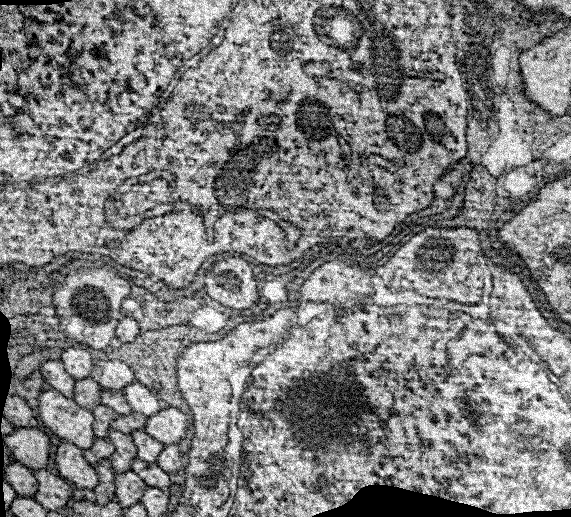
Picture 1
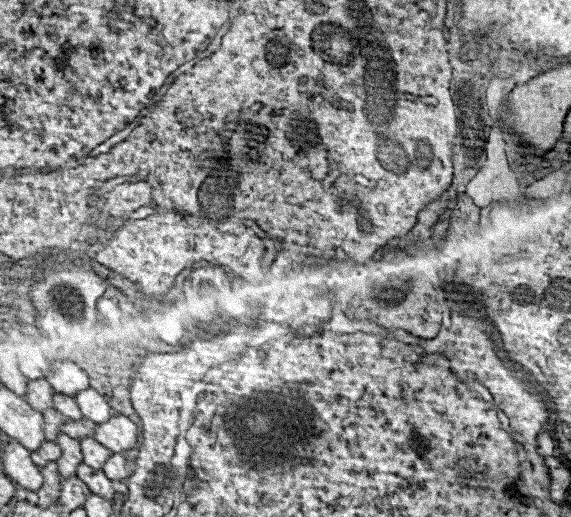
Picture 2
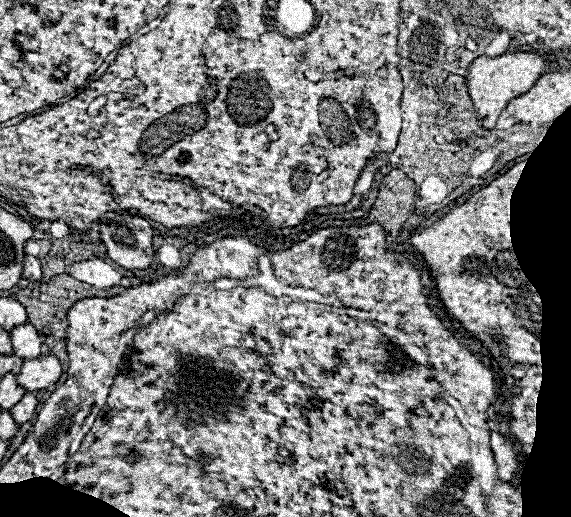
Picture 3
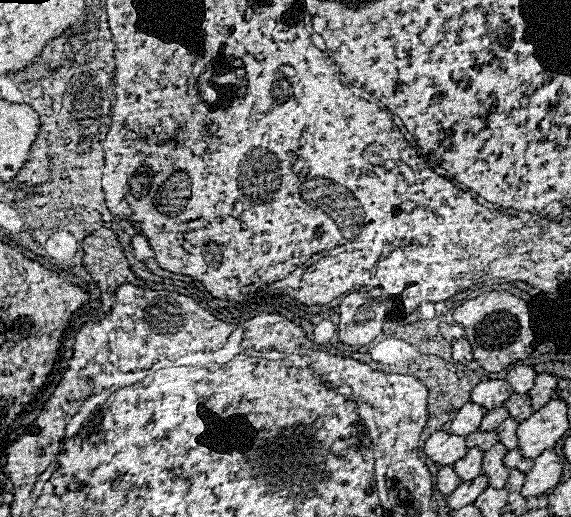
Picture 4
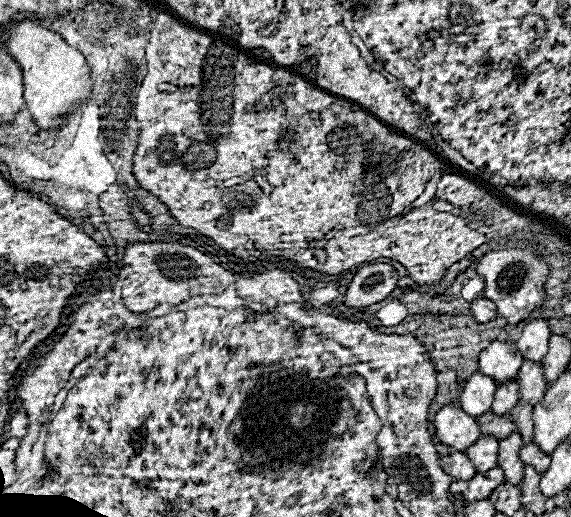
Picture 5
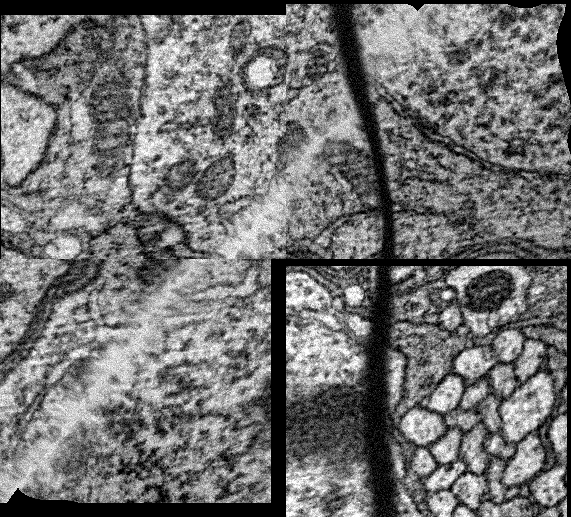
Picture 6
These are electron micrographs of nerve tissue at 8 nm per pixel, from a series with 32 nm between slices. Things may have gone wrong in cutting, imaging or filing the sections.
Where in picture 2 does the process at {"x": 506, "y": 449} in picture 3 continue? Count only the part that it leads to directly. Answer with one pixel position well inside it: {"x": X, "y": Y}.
{"x": 560, "y": 478}

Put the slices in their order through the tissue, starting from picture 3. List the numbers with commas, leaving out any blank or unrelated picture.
3, 4, 6, 1, 2, 5

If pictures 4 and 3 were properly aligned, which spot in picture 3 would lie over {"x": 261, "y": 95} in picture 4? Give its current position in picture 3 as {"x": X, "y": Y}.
{"x": 248, "y": 23}

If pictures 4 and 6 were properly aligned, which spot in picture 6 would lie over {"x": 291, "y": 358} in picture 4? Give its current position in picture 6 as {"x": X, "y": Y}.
{"x": 325, "y": 318}

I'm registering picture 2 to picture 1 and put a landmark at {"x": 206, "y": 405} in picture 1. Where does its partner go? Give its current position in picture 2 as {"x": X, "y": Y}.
{"x": 155, "y": 416}

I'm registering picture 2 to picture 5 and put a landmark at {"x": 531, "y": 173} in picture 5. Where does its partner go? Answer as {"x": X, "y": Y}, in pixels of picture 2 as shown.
{"x": 35, "y": 160}

